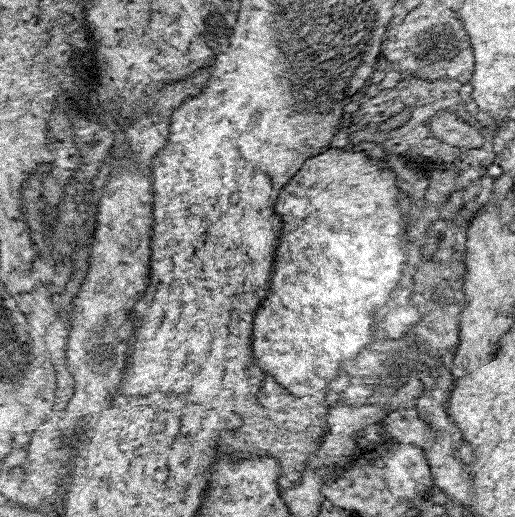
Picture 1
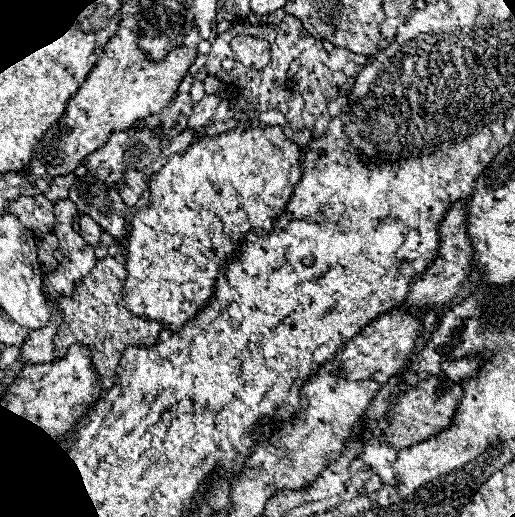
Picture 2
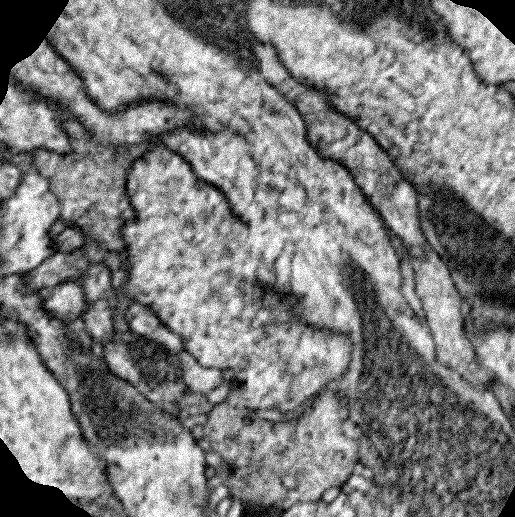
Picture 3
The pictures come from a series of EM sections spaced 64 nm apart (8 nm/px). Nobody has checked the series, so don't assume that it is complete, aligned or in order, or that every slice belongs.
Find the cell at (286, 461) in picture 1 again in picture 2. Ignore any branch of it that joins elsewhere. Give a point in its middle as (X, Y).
(96, 315)

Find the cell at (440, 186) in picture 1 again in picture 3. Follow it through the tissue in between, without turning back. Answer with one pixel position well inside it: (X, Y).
(198, 377)

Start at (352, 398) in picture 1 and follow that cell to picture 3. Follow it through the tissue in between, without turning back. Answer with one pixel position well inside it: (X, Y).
(95, 281)

